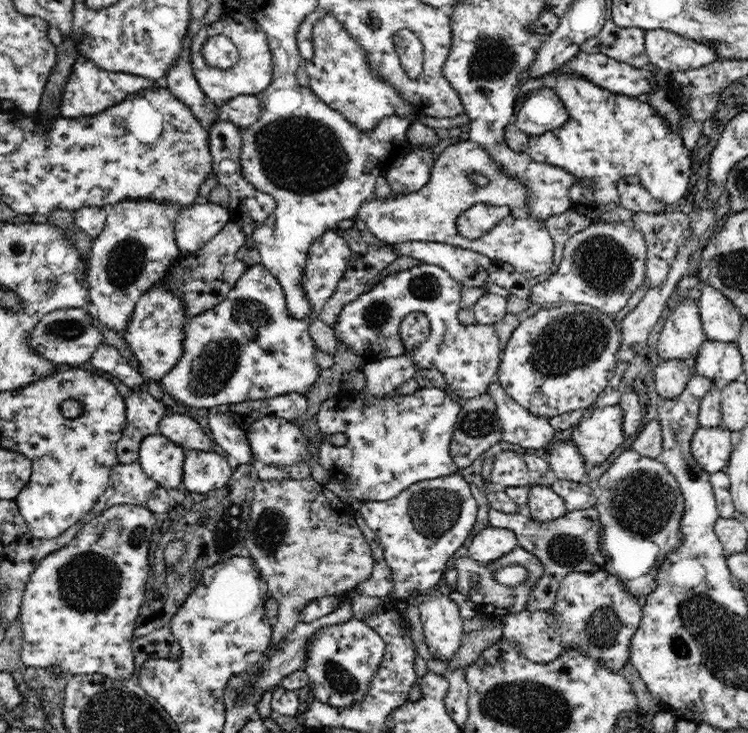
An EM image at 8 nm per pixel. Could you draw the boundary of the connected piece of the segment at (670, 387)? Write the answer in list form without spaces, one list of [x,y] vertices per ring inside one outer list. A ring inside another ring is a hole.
[[[662,360],[654,368],[656,392],[662,399],[682,394],[691,375],[692,368],[684,360]]]

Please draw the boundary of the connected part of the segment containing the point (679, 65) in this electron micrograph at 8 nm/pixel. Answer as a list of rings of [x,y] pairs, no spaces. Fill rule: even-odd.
[[[645,31],[644,41],[649,63],[666,74],[698,69],[720,60],[715,50],[670,31]]]

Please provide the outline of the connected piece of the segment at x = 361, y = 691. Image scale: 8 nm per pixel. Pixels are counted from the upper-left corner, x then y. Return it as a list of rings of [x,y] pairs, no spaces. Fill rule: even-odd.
[[[352,618],[348,622],[320,627],[305,643],[303,670],[311,680],[311,697],[333,706],[358,702],[366,694],[371,679],[378,671],[385,656],[385,648],[383,638],[359,619]]]

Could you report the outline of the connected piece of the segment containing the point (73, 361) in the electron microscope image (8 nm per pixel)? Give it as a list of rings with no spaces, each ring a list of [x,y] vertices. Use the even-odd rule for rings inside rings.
[[[66,307],[46,314],[39,324],[28,332],[28,345],[43,359],[52,361],[55,365],[69,364],[79,368],[84,362],[89,362],[94,350],[103,343],[103,334],[93,324],[93,313],[83,307]]]

